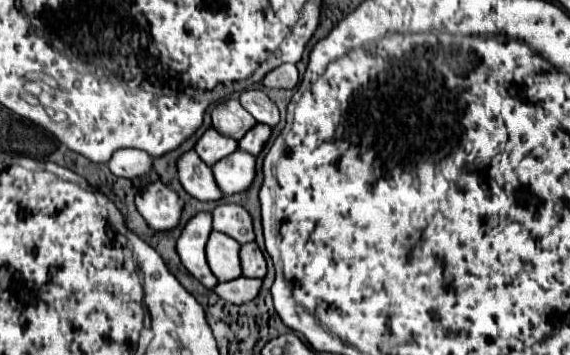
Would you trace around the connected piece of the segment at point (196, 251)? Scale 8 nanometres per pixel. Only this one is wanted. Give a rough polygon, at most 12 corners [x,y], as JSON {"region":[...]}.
{"region":[[195,214],[177,240],[183,266],[209,290],[205,244],[211,214]]}

